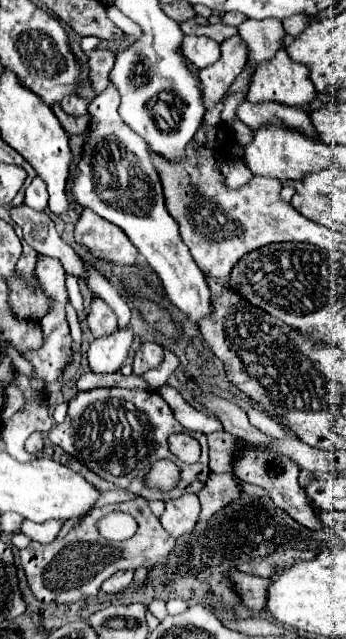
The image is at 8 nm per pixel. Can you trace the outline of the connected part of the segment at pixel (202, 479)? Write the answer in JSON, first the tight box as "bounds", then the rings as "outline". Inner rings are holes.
{"bounds":[48,388,210,502],"outline":[[[96,388],[88,392],[78,392],[68,404],[66,420],[62,424],[56,424],[50,430],[48,438],[50,442],[58,444],[64,452],[74,456],[78,462],[82,462],[86,468],[90,468],[94,474],[104,478],[106,482],[130,492],[138,492],[140,496],[146,496],[146,498],[156,498],[166,502],[166,500],[180,498],[182,494],[188,494],[188,492],[196,494],[200,492],[200,488],[206,484],[210,476],[206,436],[202,432],[194,432],[178,424],[172,416],[170,406],[154,390],[148,392],[148,390],[136,390],[136,388],[134,390]],[[176,432],[190,434],[192,438],[200,442],[202,456],[196,464],[184,464],[168,450],[168,436]],[[164,458],[172,460],[180,468],[180,480],[168,492],[158,488],[156,492],[152,492],[144,484],[146,472],[156,460],[164,460]]]}

